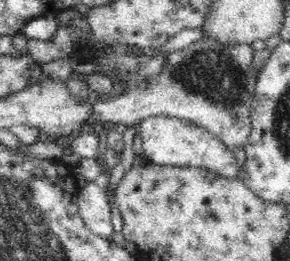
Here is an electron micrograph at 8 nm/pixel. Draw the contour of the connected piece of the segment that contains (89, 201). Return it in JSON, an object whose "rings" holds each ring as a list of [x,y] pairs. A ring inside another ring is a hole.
{"rings":[[[88,182],[79,192],[78,212],[86,227],[104,239],[115,239],[110,202],[102,182]]]}

